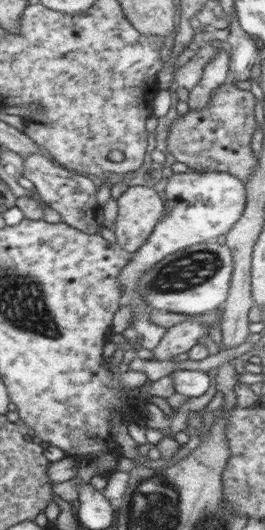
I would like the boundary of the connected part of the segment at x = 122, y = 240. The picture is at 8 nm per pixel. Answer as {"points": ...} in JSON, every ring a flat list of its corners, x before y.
{"points":[[145,185,127,187,116,197,116,243,131,255,154,233,153,228,161,220,165,206,157,190]]}

